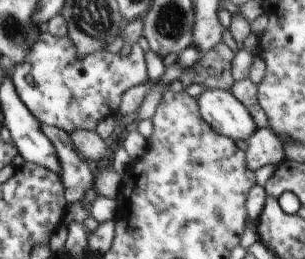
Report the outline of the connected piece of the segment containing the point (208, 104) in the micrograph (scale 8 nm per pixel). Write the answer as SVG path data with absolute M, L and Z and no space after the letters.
M205 89L196 102L201 118L219 135L248 141L258 129L248 109L230 91Z

